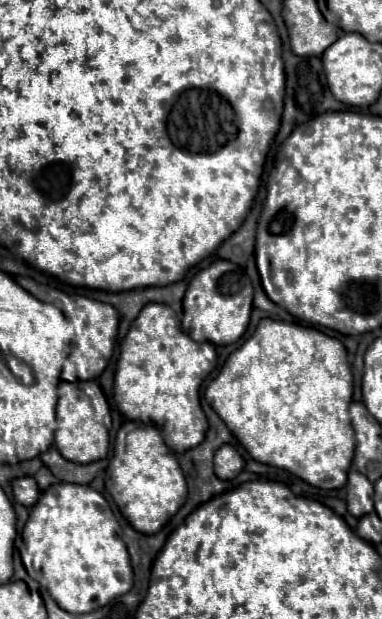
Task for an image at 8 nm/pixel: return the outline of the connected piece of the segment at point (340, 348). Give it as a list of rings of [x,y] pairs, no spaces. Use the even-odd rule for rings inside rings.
[[[262,319],[254,335],[226,359],[220,375],[210,381],[206,401],[256,461],[288,469],[292,475],[320,489],[344,487],[356,439],[348,415],[348,405],[352,403],[352,371],[346,347],[338,339],[300,323]]]

